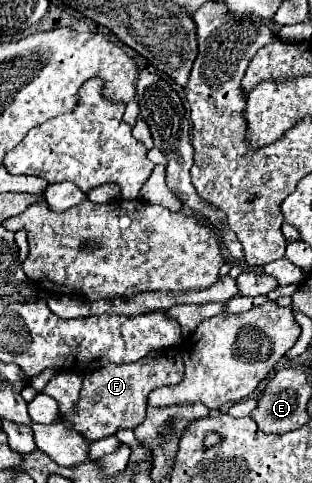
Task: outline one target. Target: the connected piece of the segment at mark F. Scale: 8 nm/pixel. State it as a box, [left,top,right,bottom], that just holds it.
[72,350,184,440]

